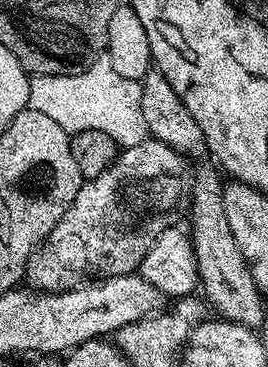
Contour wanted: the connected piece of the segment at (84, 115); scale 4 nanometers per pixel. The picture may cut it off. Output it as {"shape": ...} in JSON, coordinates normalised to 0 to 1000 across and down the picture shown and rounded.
{"shape":[[[399,153],[362,158],[336,185],[287,202],[138,202],[108,210],[104,226],[101,297],[187,316],[187,327],[205,327],[257,368],[325,354],[396,360],[448,403],[530,392],[556,373],[530,319],[526,226],[440,207]]]}

